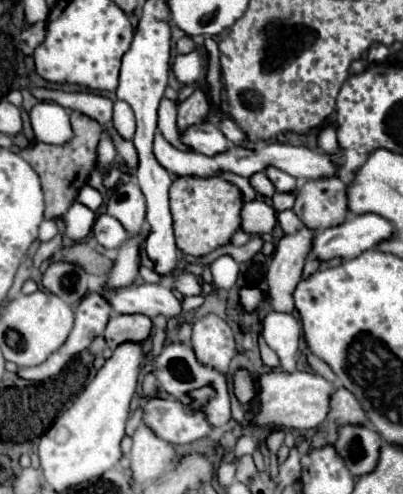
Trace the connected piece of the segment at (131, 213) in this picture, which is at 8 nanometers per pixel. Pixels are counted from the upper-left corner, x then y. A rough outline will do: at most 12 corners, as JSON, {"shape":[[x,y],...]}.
{"shape":[[135,181],[113,189],[107,213],[129,235],[145,225],[145,195]]}

